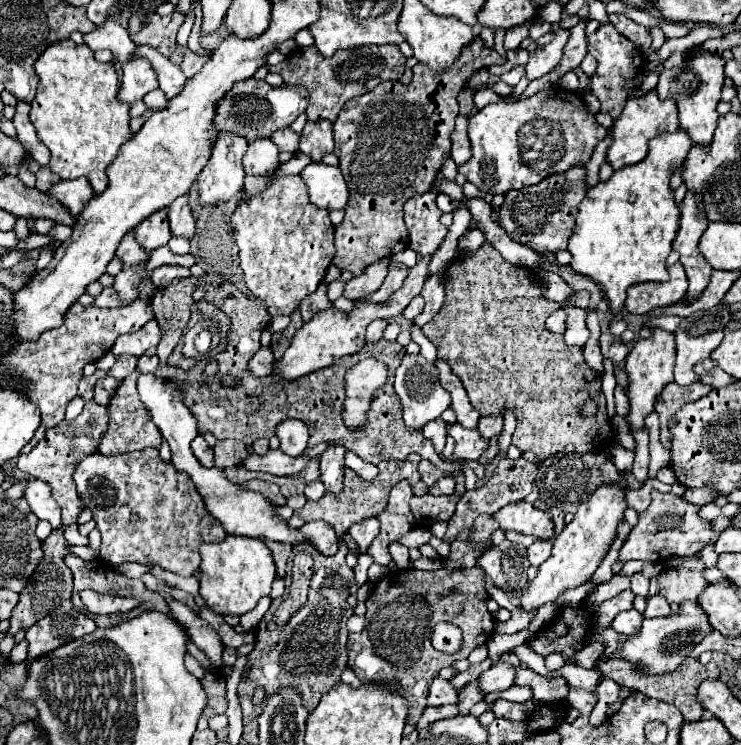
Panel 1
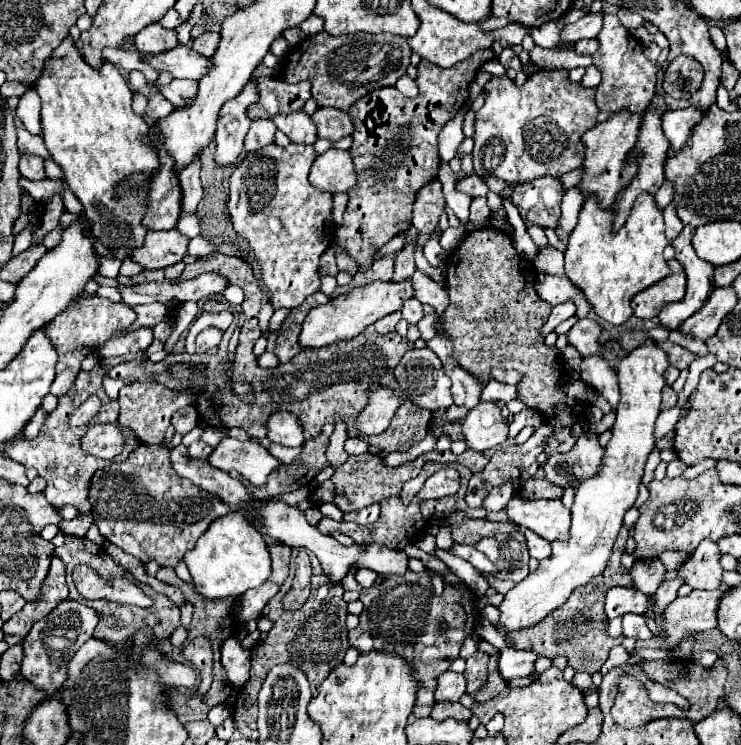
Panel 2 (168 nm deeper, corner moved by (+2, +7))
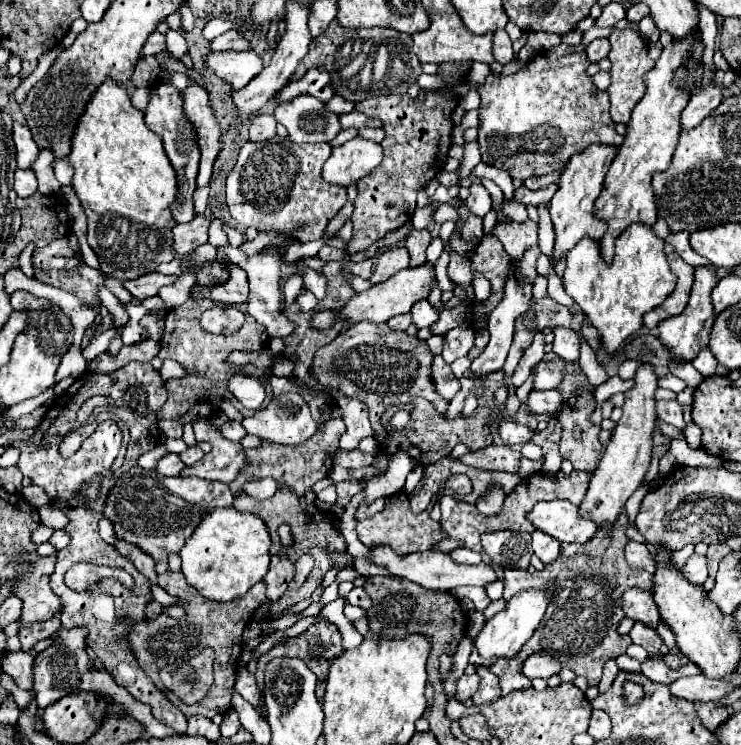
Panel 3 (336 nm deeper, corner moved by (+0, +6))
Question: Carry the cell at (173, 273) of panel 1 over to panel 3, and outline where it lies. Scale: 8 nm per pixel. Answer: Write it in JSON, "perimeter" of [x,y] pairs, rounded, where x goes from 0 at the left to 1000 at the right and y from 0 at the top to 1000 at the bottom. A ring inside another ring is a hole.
{"perimeter":[[[200,366],[194,372],[186,372],[181,377],[167,377],[167,385],[178,393],[184,401],[197,401],[202,396],[213,396],[213,388],[221,383],[232,383],[238,377],[235,369],[219,369],[219,366]]]}

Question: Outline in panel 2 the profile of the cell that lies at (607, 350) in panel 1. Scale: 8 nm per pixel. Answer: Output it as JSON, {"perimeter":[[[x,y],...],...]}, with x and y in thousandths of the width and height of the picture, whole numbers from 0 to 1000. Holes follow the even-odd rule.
{"perimeter":[[[796,427],[780,430],[769,446],[767,446],[767,459],[783,472],[783,478],[802,478],[802,475],[815,475],[818,464],[810,462],[810,451],[812,451],[815,440]]]}

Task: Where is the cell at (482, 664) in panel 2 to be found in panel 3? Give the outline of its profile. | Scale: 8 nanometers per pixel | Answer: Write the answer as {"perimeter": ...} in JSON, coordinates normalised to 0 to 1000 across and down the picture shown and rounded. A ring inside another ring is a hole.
{"perimeter":[[[648,895],[645,906],[650,909],[650,917],[648,917],[648,925],[642,928],[642,936],[637,936],[640,946],[656,946],[656,944],[664,944],[664,941],[675,938],[677,930],[675,930],[672,909],[667,903],[661,903],[659,895]]]}

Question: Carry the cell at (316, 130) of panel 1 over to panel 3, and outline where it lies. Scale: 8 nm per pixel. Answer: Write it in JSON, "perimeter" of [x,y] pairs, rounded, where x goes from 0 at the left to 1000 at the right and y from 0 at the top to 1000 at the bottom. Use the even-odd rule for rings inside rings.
{"perimeter":[[[475,149],[470,154],[459,154],[459,165],[462,165],[462,173],[470,173],[470,170],[480,170],[480,173],[489,173],[489,170],[516,170],[513,160],[494,157],[486,149]]]}

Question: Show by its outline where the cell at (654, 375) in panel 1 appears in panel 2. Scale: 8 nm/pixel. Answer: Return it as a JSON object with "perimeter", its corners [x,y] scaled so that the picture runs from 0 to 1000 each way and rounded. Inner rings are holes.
{"perimeter":[[[874,454],[856,467],[831,491],[837,513],[837,542],[831,566],[826,572],[826,591],[821,593],[812,615],[812,628],[796,644],[777,655],[772,677],[772,706],[767,725],[748,725],[745,744],[729,752],[726,762],[699,781],[675,811],[675,838],[683,846],[710,843],[731,832],[740,821],[758,813],[764,803],[780,789],[794,784],[818,762],[826,730],[839,709],[839,695],[861,668],[861,650],[869,636],[869,623],[883,601],[883,566],[891,556],[891,526],[896,521],[896,497],[901,494],[901,475],[885,456]]]}

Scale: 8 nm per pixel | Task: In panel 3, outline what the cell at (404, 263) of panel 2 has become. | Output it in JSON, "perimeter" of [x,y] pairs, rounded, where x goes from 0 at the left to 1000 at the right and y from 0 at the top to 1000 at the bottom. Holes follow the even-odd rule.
{"perimeter":[[[556,307],[553,310],[553,315],[548,321],[548,334],[553,340],[553,348],[556,348],[553,356],[556,358],[572,356],[572,350],[575,350],[575,332],[580,329],[580,323],[583,323],[583,315],[580,315],[578,307],[570,307],[570,310]]]}

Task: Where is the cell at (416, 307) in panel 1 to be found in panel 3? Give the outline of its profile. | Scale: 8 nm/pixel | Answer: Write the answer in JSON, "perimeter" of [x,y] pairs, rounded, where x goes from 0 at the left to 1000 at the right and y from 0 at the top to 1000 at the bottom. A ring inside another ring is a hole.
{"perimeter":[[[567,404],[556,412],[556,434],[570,442],[570,439],[583,439],[591,431],[591,417],[578,407],[578,404]]]}

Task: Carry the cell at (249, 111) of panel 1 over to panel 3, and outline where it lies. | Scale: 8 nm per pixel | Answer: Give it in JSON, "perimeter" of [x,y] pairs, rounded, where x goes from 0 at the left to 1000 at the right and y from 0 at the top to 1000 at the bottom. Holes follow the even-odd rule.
{"perimeter":[[[421,90],[408,106],[402,109],[391,109],[372,130],[372,138],[383,138],[383,136],[394,136],[394,130],[402,128],[424,128],[432,136],[445,136],[453,125],[445,109],[445,98],[437,90]]]}

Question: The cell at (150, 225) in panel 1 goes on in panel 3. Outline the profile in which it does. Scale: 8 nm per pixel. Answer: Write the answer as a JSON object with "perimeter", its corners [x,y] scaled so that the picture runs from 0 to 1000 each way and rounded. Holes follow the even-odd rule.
{"perimeter":[[[211,109],[202,117],[202,136],[194,149],[194,160],[200,173],[213,179],[219,184],[224,208],[238,227],[240,235],[240,272],[232,278],[232,289],[238,299],[254,299],[265,291],[262,286],[262,272],[259,272],[259,259],[265,254],[265,235],[267,235],[267,219],[270,219],[270,200],[267,200],[267,181],[259,170],[259,165],[251,160],[248,152],[248,136],[246,136],[246,122],[238,119],[232,111],[219,111]]]}

